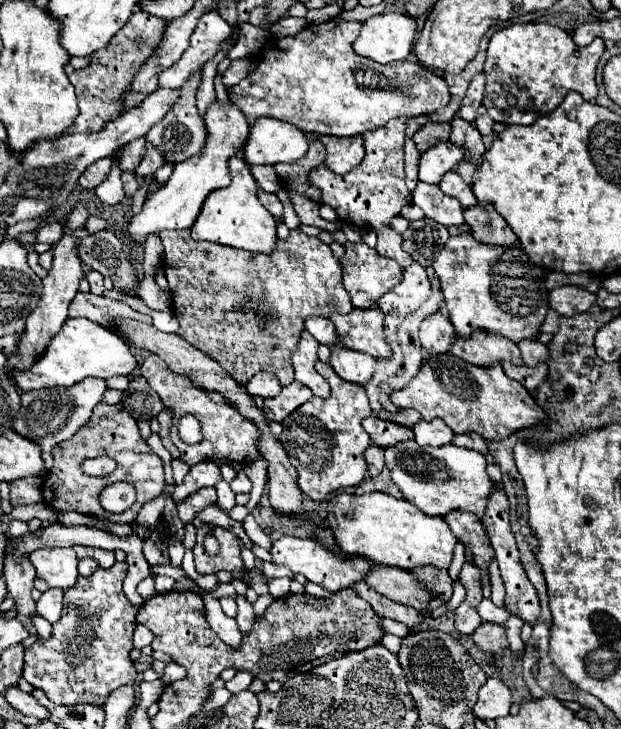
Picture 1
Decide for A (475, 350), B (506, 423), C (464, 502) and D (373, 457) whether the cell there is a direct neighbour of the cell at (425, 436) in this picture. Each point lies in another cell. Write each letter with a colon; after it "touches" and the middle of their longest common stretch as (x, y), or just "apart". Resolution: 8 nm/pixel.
A: apart
B: touches (443, 421)
C: touches (430, 447)
D: apart

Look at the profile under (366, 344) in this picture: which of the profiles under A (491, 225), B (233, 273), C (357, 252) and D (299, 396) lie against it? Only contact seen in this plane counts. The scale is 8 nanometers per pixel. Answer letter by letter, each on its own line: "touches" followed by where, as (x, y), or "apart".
A: apart
B: touches (342, 313)
C: touches (365, 307)
D: apart

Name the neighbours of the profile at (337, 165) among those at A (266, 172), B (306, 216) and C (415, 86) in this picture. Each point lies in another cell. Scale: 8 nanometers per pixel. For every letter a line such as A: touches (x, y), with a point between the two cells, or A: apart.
A: apart
B: apart
C: touches (340, 136)

